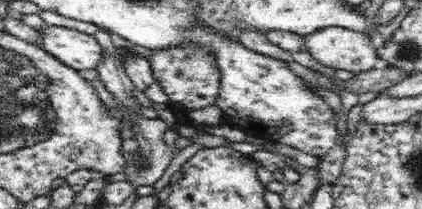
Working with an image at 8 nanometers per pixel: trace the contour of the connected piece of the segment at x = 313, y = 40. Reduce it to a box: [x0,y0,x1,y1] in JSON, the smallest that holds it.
[305,26,378,75]

